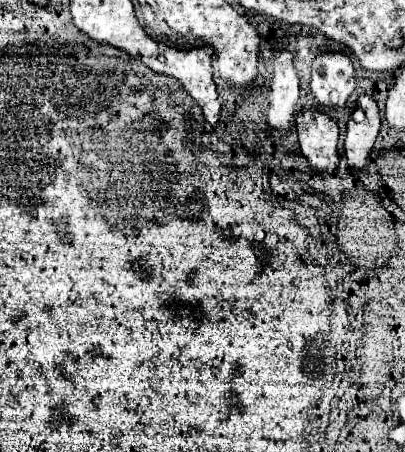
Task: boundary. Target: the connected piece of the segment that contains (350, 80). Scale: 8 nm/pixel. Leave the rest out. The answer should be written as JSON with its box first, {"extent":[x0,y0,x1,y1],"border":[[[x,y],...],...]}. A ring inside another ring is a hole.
{"extent":[311,54,355,108],"border":[[[319,54],[313,60],[311,94],[319,108],[343,108],[355,90],[353,62],[345,54]]]}

